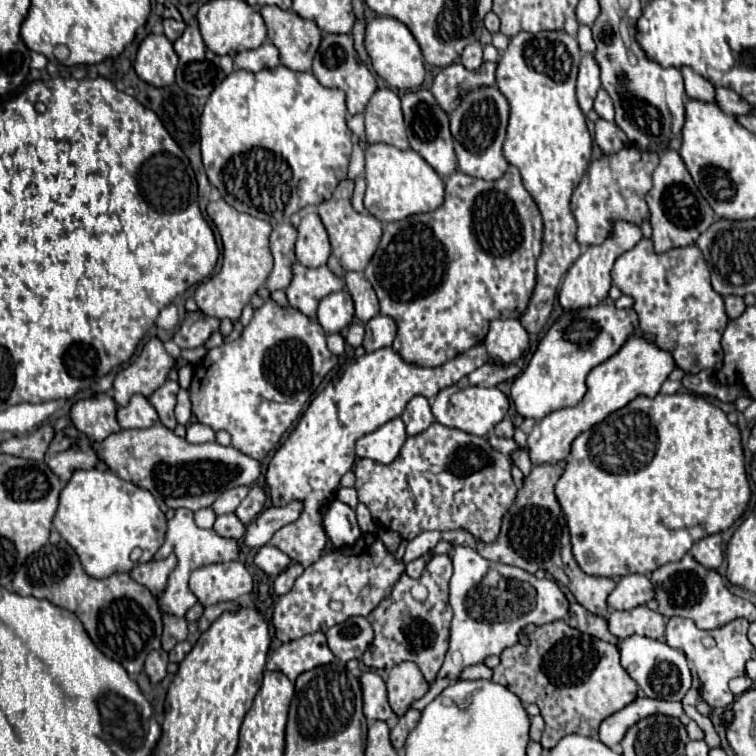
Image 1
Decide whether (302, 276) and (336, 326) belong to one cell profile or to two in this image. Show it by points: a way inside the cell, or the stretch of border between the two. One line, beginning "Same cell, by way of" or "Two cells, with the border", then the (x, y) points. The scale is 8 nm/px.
Two cells, with the border (317, 320), (317, 308), (318, 305), (321, 303), (321, 300), (325, 299), (328, 295), (330, 295), (330, 293), (345, 290)

